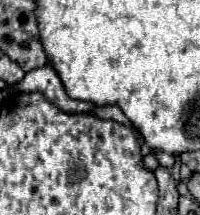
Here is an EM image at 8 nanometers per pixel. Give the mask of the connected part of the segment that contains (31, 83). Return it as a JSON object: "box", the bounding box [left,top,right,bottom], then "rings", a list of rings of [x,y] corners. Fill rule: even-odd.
{"box":[16,65,96,113],"rings":[[[44,65],[40,69],[30,71],[20,83],[16,83],[20,91],[40,91],[46,95],[48,101],[52,101],[56,107],[60,107],[66,113],[90,113],[96,105],[88,101],[76,101],[70,99],[58,73],[52,65]]]}

